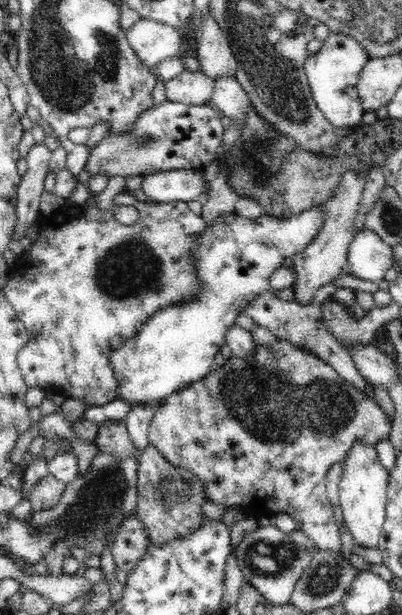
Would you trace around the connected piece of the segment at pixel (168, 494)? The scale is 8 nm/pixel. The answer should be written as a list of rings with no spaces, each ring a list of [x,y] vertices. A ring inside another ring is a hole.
[[[153,445],[146,446],[138,455],[136,517],[143,523],[150,544],[161,546],[173,538],[189,536],[205,519],[201,504],[206,501],[206,484],[185,468],[173,467]]]

